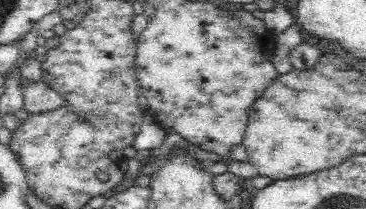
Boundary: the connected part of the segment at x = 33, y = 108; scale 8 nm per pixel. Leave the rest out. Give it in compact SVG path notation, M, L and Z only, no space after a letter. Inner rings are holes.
M43 80L29 82L27 86L22 88L22 92L24 97L23 108L30 116L59 109L66 104L66 100Z

